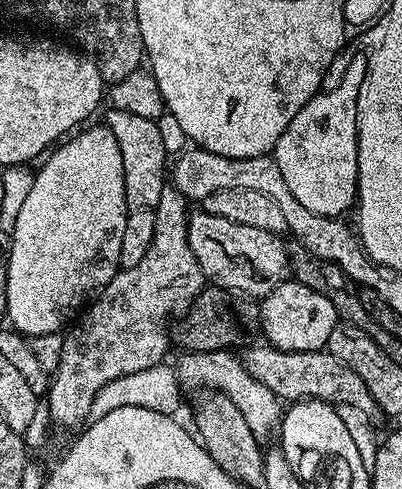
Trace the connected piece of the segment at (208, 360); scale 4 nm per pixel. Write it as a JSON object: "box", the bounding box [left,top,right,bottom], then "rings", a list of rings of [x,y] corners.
{"box":[175,350,283,436],"rings":[[[229,350],[182,353],[180,355],[182,358],[175,362],[177,379],[180,380],[186,391],[197,390],[200,386],[210,386],[208,388],[210,391],[226,394],[231,400],[231,404],[235,404],[235,408],[239,408],[239,412],[243,412],[247,424],[251,424],[253,434],[264,436],[264,434],[271,433],[272,430],[274,433],[283,413],[282,399],[276,398],[271,392],[271,388],[259,384],[259,380],[250,376],[240,357],[232,358],[231,355]]]}

